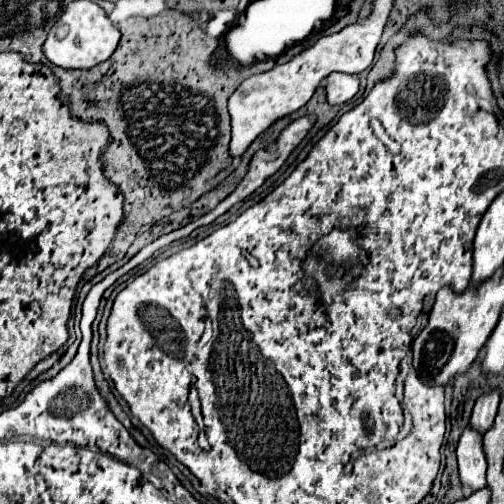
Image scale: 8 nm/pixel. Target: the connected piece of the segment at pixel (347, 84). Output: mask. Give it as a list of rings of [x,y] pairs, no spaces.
[[[333,72],[325,80],[325,92],[329,104],[345,104],[359,90],[359,78],[355,74],[339,74]]]

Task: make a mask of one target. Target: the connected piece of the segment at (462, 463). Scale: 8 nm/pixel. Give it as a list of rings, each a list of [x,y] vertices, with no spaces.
[[[465,428],[459,446],[457,446],[457,460],[459,460],[459,476],[461,484],[467,486],[471,492],[483,490],[485,484],[485,472],[487,472],[487,462],[481,446],[481,434],[473,432],[471,428]]]

